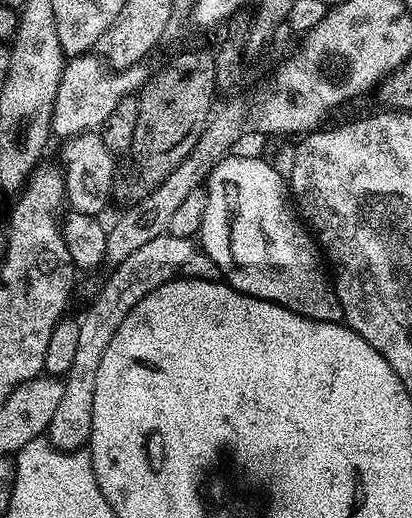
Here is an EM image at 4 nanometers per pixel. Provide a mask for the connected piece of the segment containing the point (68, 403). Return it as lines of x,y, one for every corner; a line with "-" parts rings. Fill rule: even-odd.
165,234
154,238
154,242
146,242
142,250
134,250
130,258
115,265
104,284
104,289
92,300
92,305
79,317
78,351
74,354
74,366
66,373
62,402
55,412
46,433
62,450
78,450
89,443
92,434
92,415
94,414
94,382
98,378
98,365
102,363
102,354
106,354
106,346
110,346
110,338
122,326
126,314
150,294
150,290
158,290
168,280
177,279
178,273
190,262
194,244
189,237
178,237

